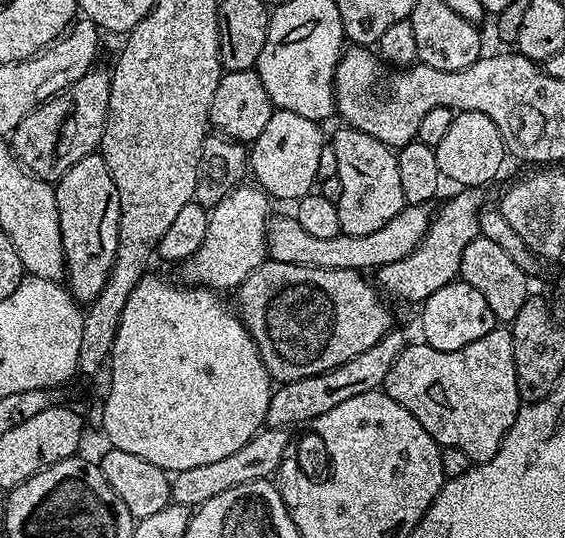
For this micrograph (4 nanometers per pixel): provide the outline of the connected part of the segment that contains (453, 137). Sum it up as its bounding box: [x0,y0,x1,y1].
[435,112,508,189]

